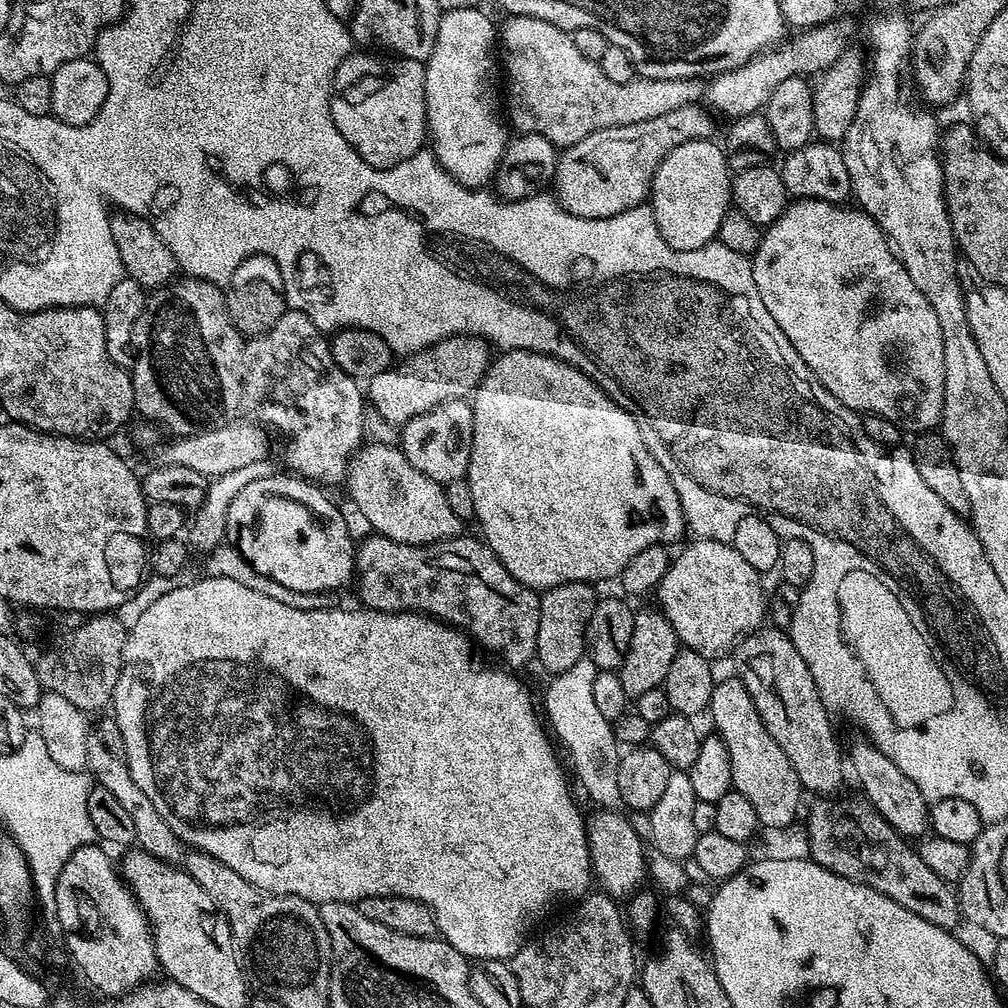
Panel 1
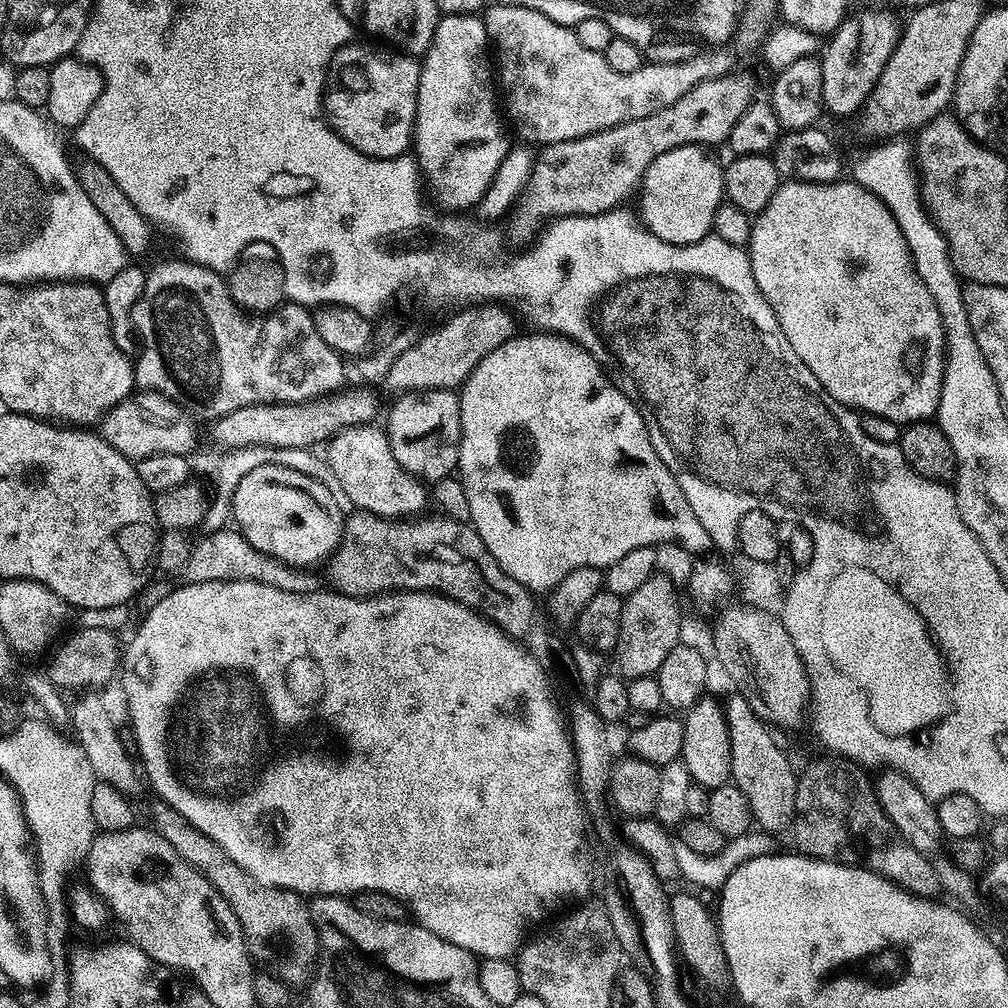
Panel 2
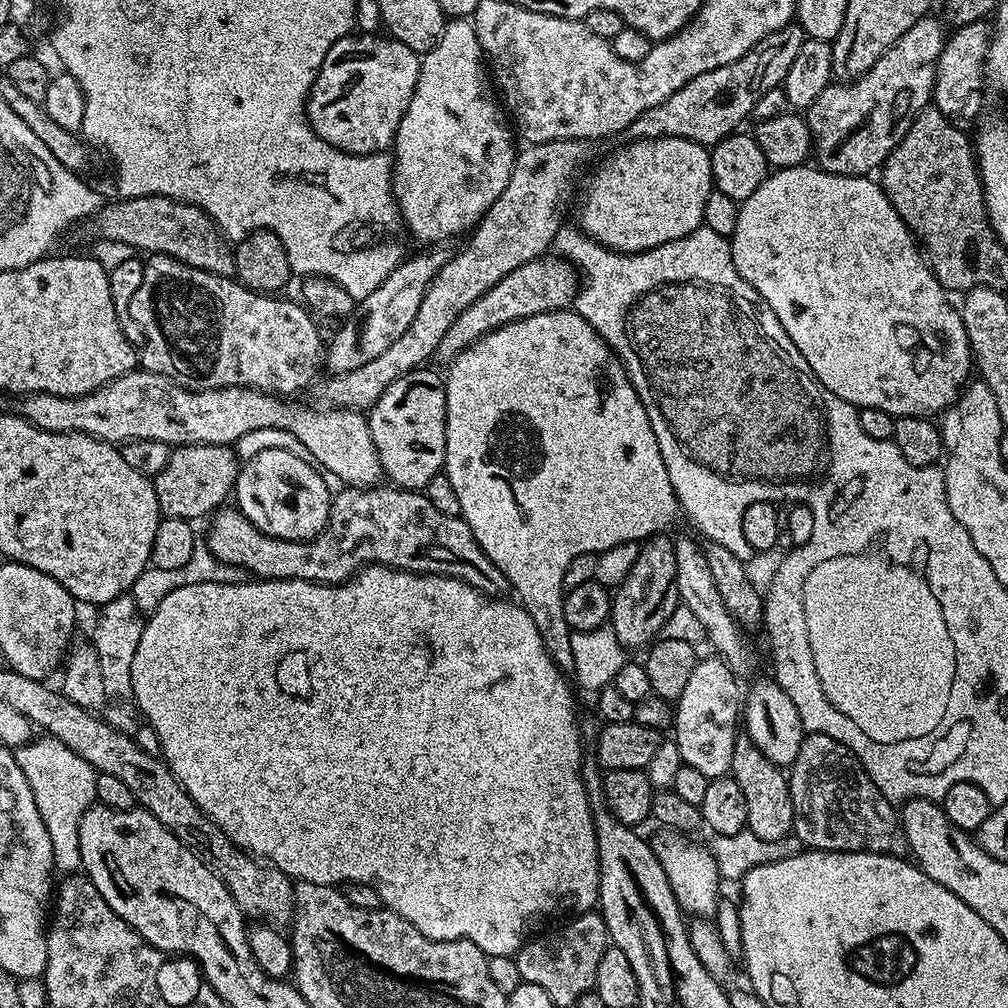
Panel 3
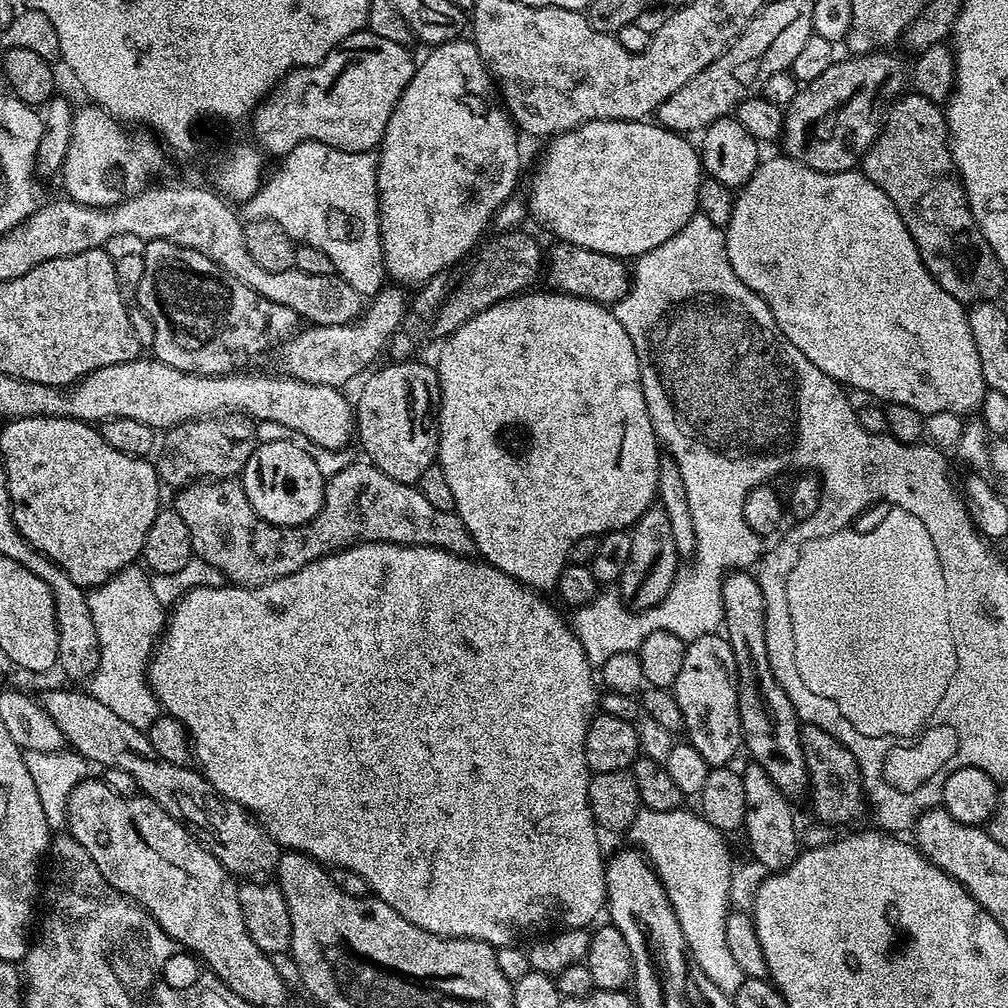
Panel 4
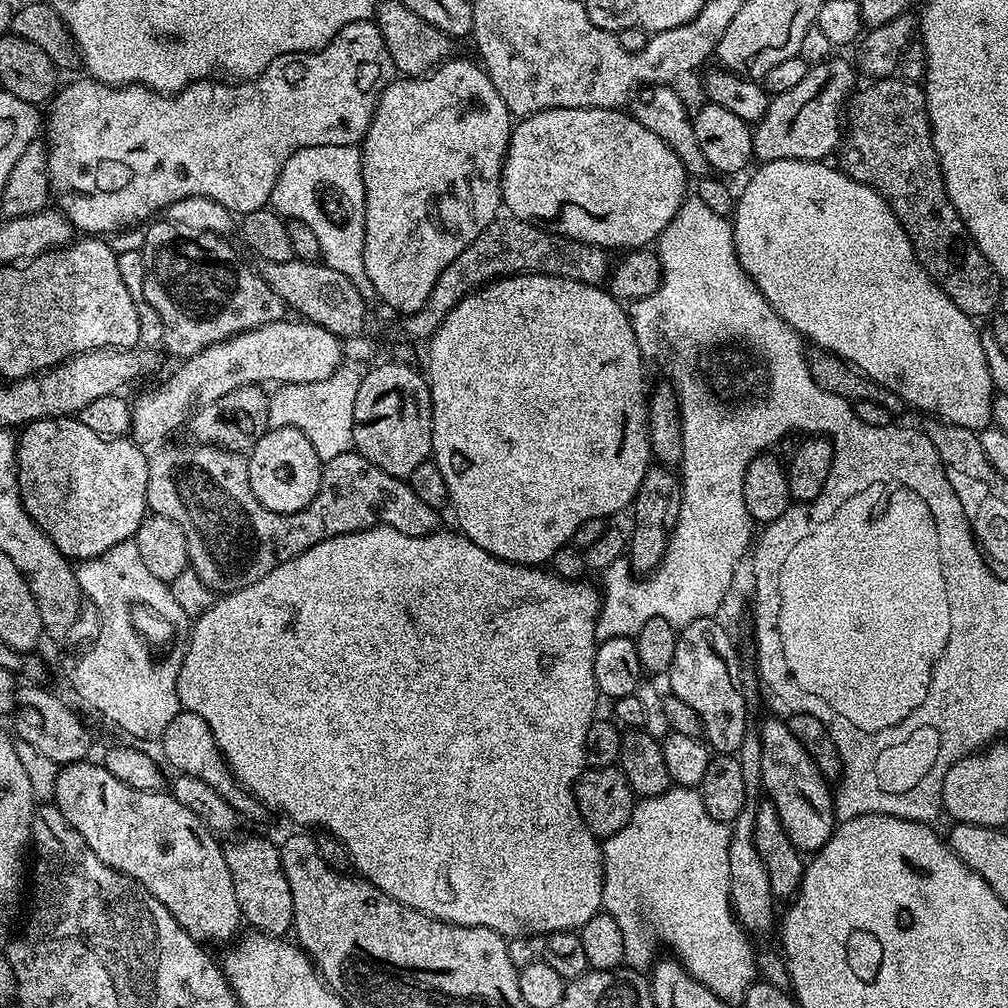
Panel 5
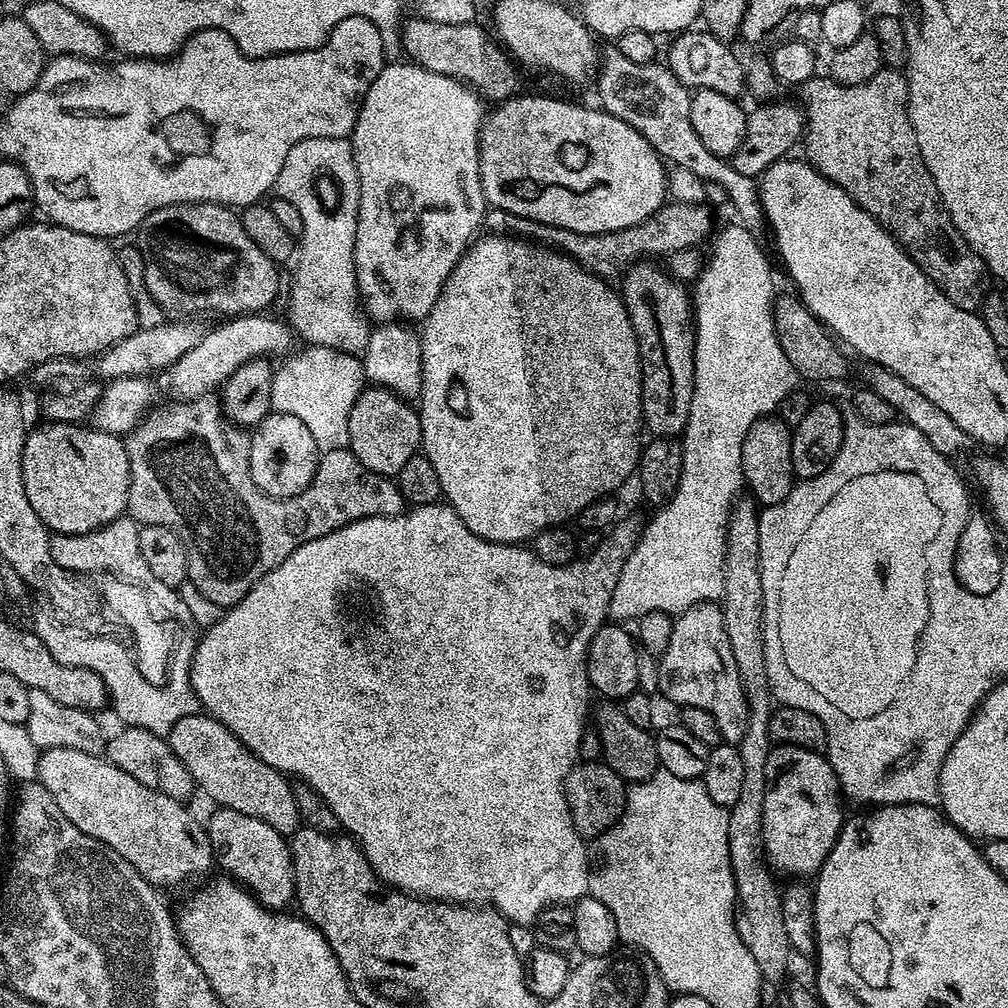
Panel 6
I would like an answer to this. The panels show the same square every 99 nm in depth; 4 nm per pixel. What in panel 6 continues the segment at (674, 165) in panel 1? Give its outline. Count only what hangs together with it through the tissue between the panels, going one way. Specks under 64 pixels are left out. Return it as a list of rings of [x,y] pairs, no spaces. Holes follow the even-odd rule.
[[[519,96],[497,103],[480,128],[480,181],[491,207],[578,234],[633,228],[664,207],[664,195],[670,192],[665,161],[634,126],[596,106],[583,108],[552,96]]]

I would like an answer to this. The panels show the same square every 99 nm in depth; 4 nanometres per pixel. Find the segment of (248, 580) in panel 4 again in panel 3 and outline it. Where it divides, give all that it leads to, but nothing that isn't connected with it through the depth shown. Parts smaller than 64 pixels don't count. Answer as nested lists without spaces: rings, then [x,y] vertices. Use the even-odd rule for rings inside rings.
[[[346,486],[341,492],[335,493],[332,497],[332,505],[330,506],[330,514],[328,515],[328,525],[312,540],[279,540],[273,536],[268,536],[262,530],[258,530],[258,526],[254,526],[254,522],[250,522],[250,518],[243,516],[235,507],[228,506],[229,508],[225,507],[223,509],[223,512],[225,511],[224,520],[216,520],[209,526],[206,543],[209,550],[222,562],[228,563],[232,567],[239,568],[245,573],[252,572],[248,574],[261,580],[309,580],[315,584],[342,584],[351,580],[361,568],[367,568],[369,564],[385,564],[388,568],[399,568],[402,572],[426,572],[430,576],[453,576],[462,582],[466,582],[470,586],[474,586],[474,590],[478,590],[484,596],[504,598],[509,595],[510,589],[508,587],[508,580],[502,574],[502,570],[498,570],[498,566],[494,566],[494,562],[490,562],[490,558],[486,558],[482,546],[478,546],[478,542],[474,538],[470,526],[464,519],[460,516],[442,514],[442,510],[437,510],[437,508],[425,498],[423,491],[397,488],[395,486],[384,487],[385,486],[354,488]]]

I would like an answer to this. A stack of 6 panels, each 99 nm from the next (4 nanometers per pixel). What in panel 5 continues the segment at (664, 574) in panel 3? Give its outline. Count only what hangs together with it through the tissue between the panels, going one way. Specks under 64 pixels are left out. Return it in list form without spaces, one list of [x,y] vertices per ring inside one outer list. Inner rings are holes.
[[[663,466],[649,467],[646,478],[642,478],[642,486],[638,486],[636,498],[630,505],[632,536],[630,532],[630,539],[626,544],[626,559],[631,564],[633,573],[651,574],[660,565],[668,540],[678,522],[683,497],[682,480],[675,471]]]

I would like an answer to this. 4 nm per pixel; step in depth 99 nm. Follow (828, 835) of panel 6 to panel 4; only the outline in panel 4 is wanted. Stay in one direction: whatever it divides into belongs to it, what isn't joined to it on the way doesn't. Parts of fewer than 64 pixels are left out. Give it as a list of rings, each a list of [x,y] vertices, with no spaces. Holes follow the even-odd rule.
[[[748,570],[729,572],[722,582],[722,606],[722,632],[730,650],[734,650],[743,747],[746,752],[748,748],[754,763],[774,778],[774,786],[778,786],[785,796],[805,795],[808,771],[806,758],[802,758],[801,721],[796,719],[792,699],[786,690],[782,690],[778,678],[774,678],[774,670],[770,670],[770,654],[766,650],[766,598],[759,579]]]

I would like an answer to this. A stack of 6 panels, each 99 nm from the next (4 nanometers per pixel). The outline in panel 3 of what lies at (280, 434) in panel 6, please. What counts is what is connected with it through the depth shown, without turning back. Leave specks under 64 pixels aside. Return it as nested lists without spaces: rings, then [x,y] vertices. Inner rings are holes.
[[[262,450],[243,461],[234,489],[238,511],[258,530],[279,540],[314,539],[328,525],[332,497],[321,469],[311,459],[290,454],[290,450]]]

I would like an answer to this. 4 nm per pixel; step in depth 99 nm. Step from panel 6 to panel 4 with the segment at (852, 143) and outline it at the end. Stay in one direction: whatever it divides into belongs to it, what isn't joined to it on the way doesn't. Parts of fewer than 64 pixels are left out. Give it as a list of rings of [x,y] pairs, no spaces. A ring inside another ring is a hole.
[[[915,90],[901,95],[887,109],[880,135],[863,158],[862,171],[866,178],[876,181],[890,202],[894,202],[902,222],[906,222],[906,230],[910,230],[910,238],[914,238],[918,246],[918,254],[926,270],[930,270],[934,282],[938,282],[946,294],[965,306],[999,301],[1006,286],[1006,269],[998,262],[994,250],[990,250],[986,238],[982,238],[982,230],[978,230],[972,212],[968,209],[968,199],[960,184],[960,177],[956,175],[952,152],[948,149],[948,122],[941,105],[920,96]]]

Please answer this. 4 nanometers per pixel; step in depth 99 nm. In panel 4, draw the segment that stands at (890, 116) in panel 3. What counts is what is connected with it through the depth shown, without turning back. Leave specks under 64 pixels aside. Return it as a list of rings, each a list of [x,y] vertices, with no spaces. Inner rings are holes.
[[[881,50],[852,54],[847,57],[849,60],[837,59],[826,70],[822,70],[818,78],[807,81],[797,91],[794,102],[790,102],[784,108],[783,155],[819,172],[853,171],[863,161],[866,153],[875,144],[876,137],[880,135],[882,113],[886,108],[884,100],[891,101],[899,97],[906,88],[906,64],[890,53],[891,51]]]

